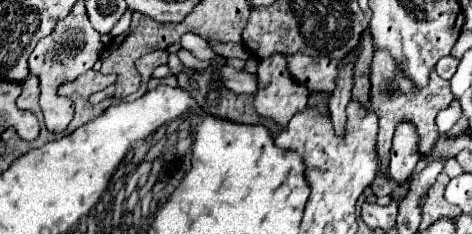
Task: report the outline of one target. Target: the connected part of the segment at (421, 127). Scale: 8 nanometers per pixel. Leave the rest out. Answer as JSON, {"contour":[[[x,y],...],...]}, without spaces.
{"contour":[[[376,49],[372,63],[370,63],[370,103],[368,107],[378,115],[378,137],[376,137],[376,153],[380,159],[380,177],[388,175],[388,159],[390,159],[390,147],[392,147],[392,137],[396,131],[396,125],[402,121],[408,121],[416,127],[418,139],[420,139],[420,153],[428,155],[432,143],[438,139],[438,129],[434,119],[438,111],[446,109],[446,105],[454,99],[450,91],[450,81],[442,79],[436,75],[436,71],[430,73],[430,81],[426,87],[418,89],[410,79],[404,81],[402,71],[398,69],[398,63],[386,49]]]}

